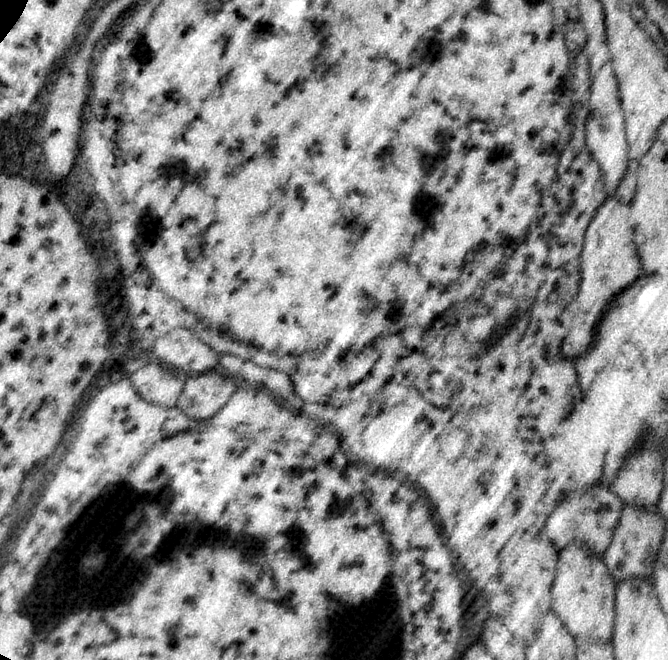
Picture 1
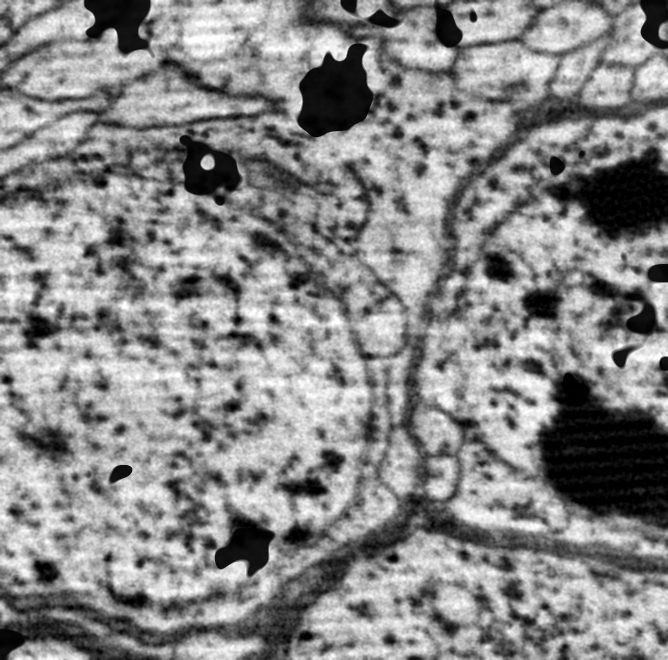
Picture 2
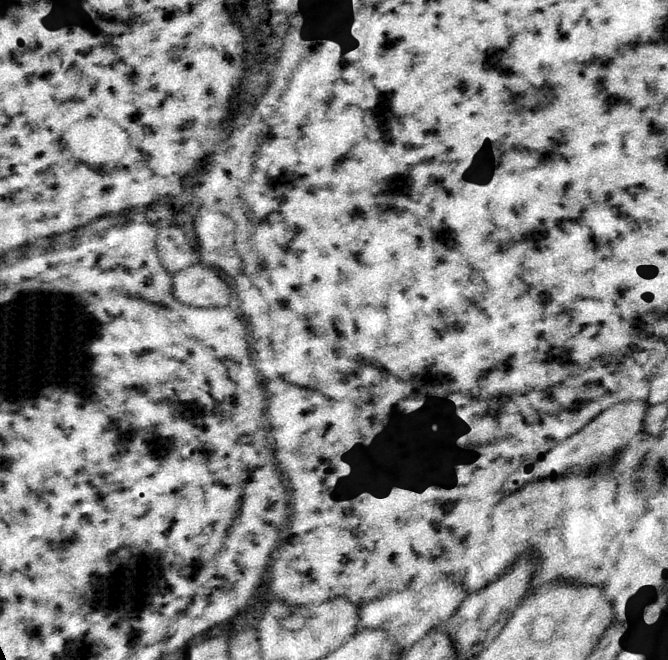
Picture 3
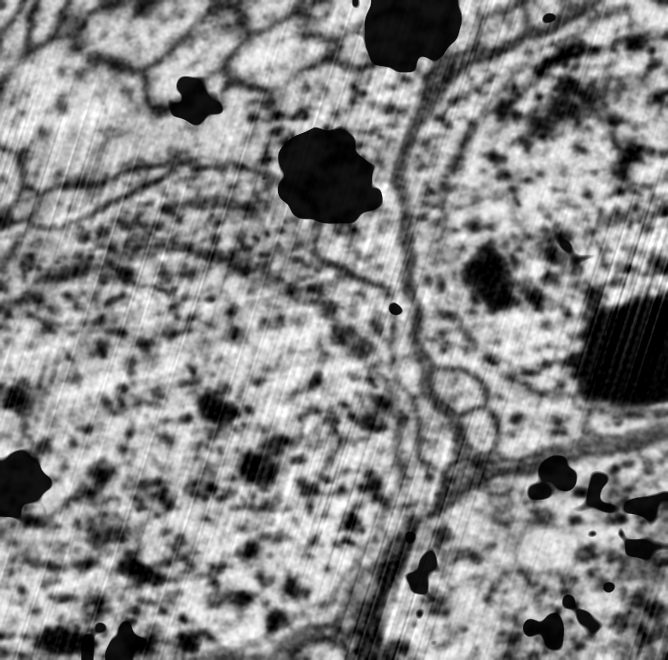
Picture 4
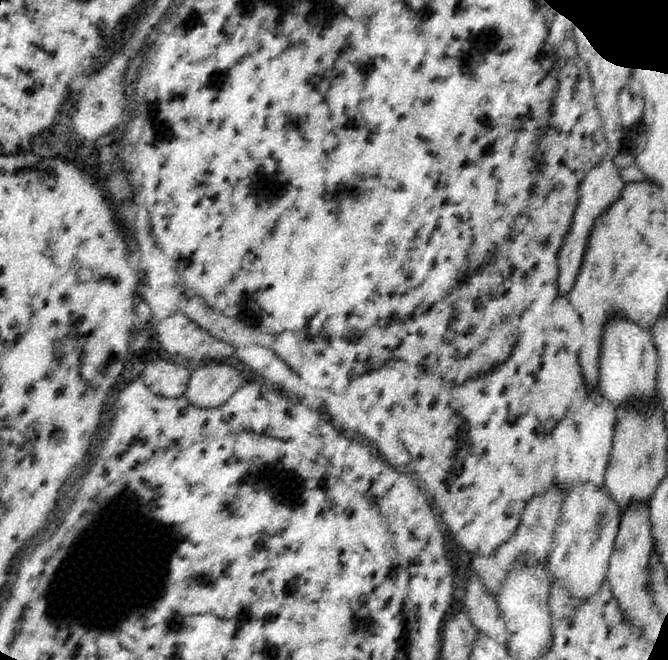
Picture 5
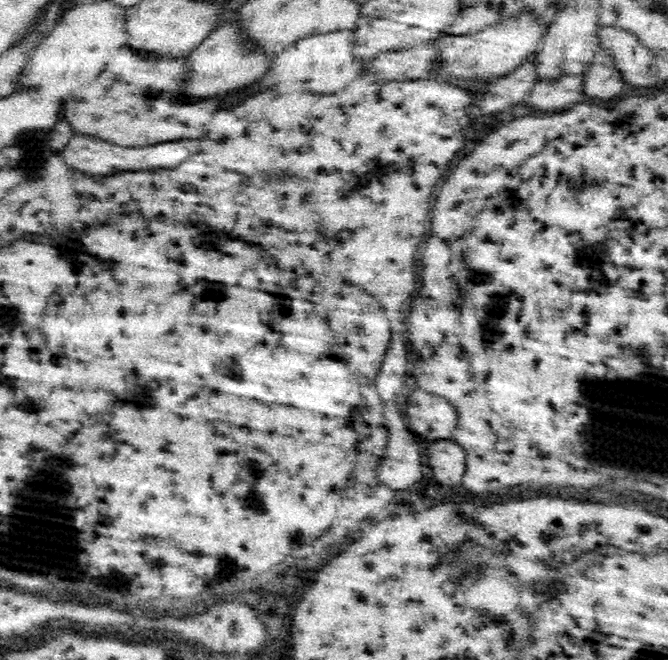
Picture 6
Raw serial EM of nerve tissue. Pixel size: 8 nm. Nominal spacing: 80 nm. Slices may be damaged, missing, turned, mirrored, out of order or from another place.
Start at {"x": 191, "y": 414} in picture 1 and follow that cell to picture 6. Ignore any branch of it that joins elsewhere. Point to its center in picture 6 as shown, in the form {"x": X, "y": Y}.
{"x": 430, "y": 416}

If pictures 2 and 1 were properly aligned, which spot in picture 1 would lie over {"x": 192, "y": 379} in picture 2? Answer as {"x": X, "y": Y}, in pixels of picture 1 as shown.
{"x": 334, "y": 180}

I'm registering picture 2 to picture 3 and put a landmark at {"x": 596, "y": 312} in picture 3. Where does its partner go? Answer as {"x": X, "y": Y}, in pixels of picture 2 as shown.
{"x": 93, "y": 226}

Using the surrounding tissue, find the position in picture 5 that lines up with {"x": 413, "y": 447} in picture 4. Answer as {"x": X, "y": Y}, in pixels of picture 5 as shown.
{"x": 193, "y": 317}

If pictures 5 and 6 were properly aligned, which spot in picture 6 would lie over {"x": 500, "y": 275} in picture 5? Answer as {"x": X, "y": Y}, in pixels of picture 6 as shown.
{"x": 214, "y": 203}

